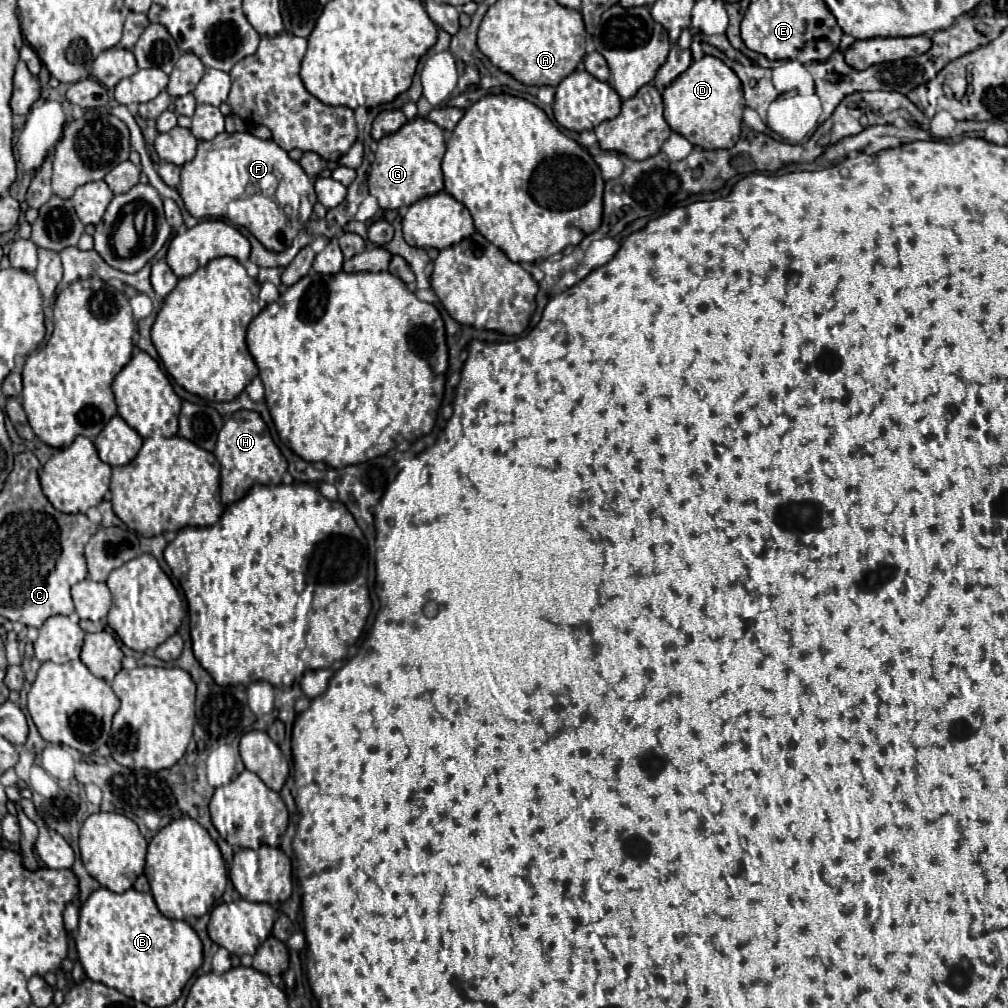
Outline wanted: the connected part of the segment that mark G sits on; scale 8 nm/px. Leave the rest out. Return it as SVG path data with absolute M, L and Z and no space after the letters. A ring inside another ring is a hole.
M422 117L408 121L406 127L400 127L394 135L384 135L378 141L376 159L368 175L370 195L378 199L378 205L382 209L400 209L410 207L412 203L416 203L426 195L440 193L444 189L440 169L444 151L446 151L444 131L436 123Z

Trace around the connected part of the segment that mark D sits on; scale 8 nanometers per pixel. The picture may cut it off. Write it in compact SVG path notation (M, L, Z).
M706 55L694 61L670 87L664 89L664 119L672 131L690 139L702 149L730 149L741 133L745 99L736 73L720 59Z

